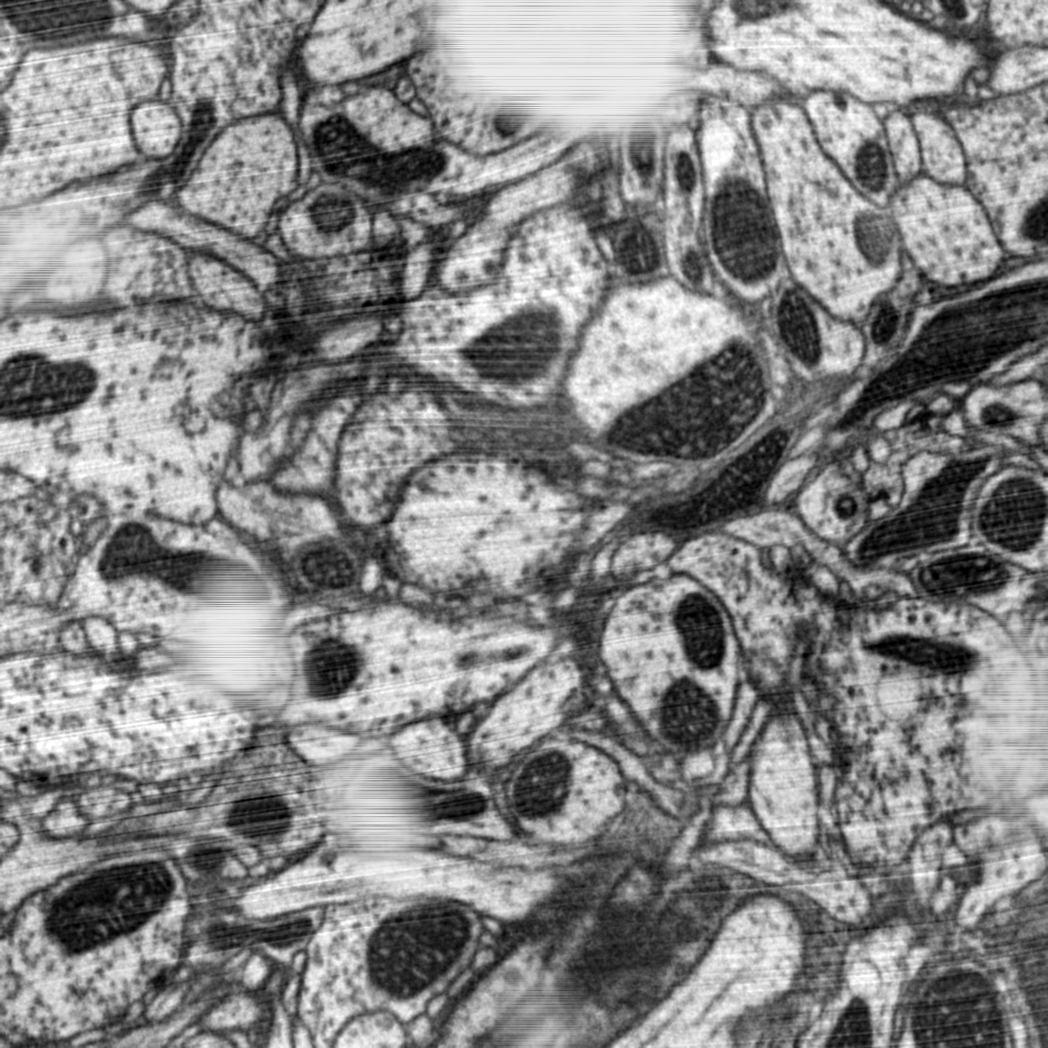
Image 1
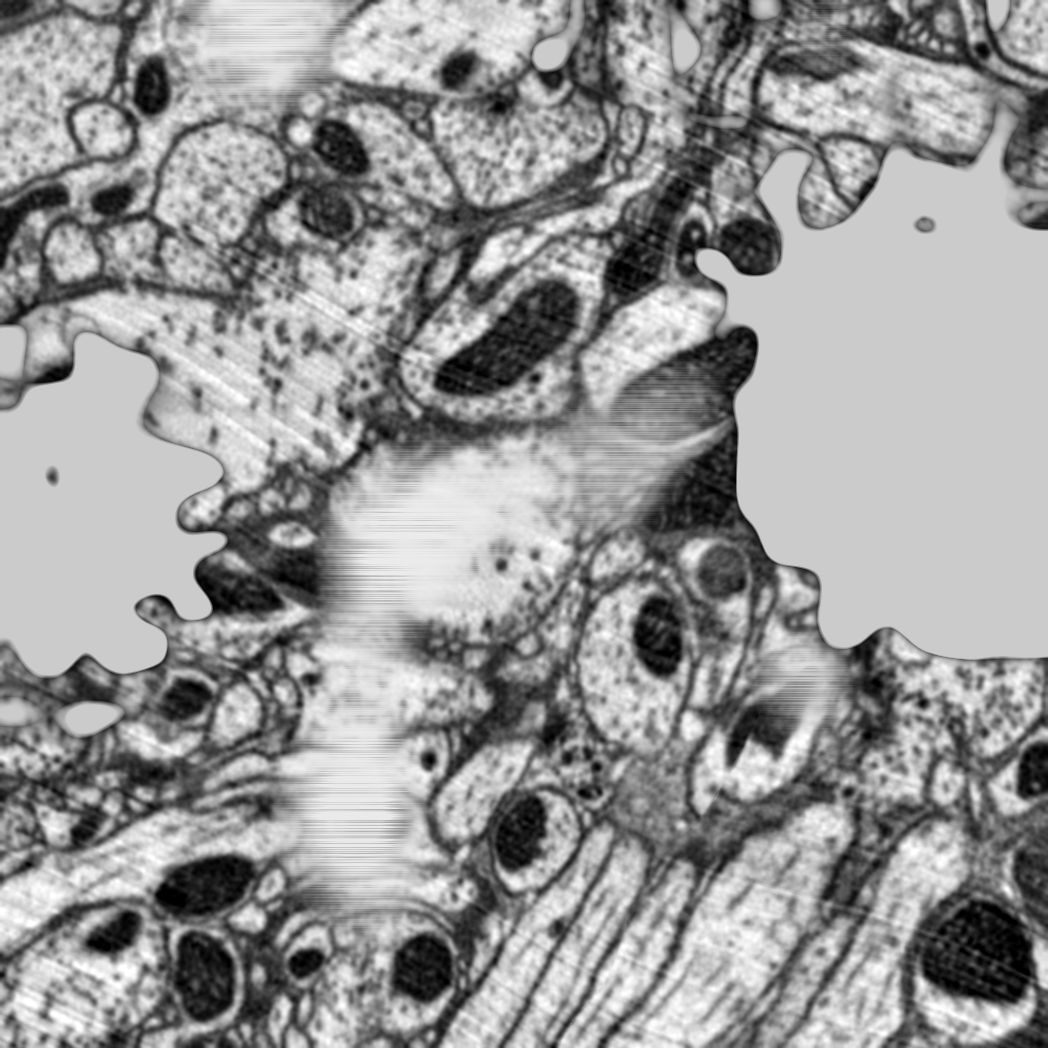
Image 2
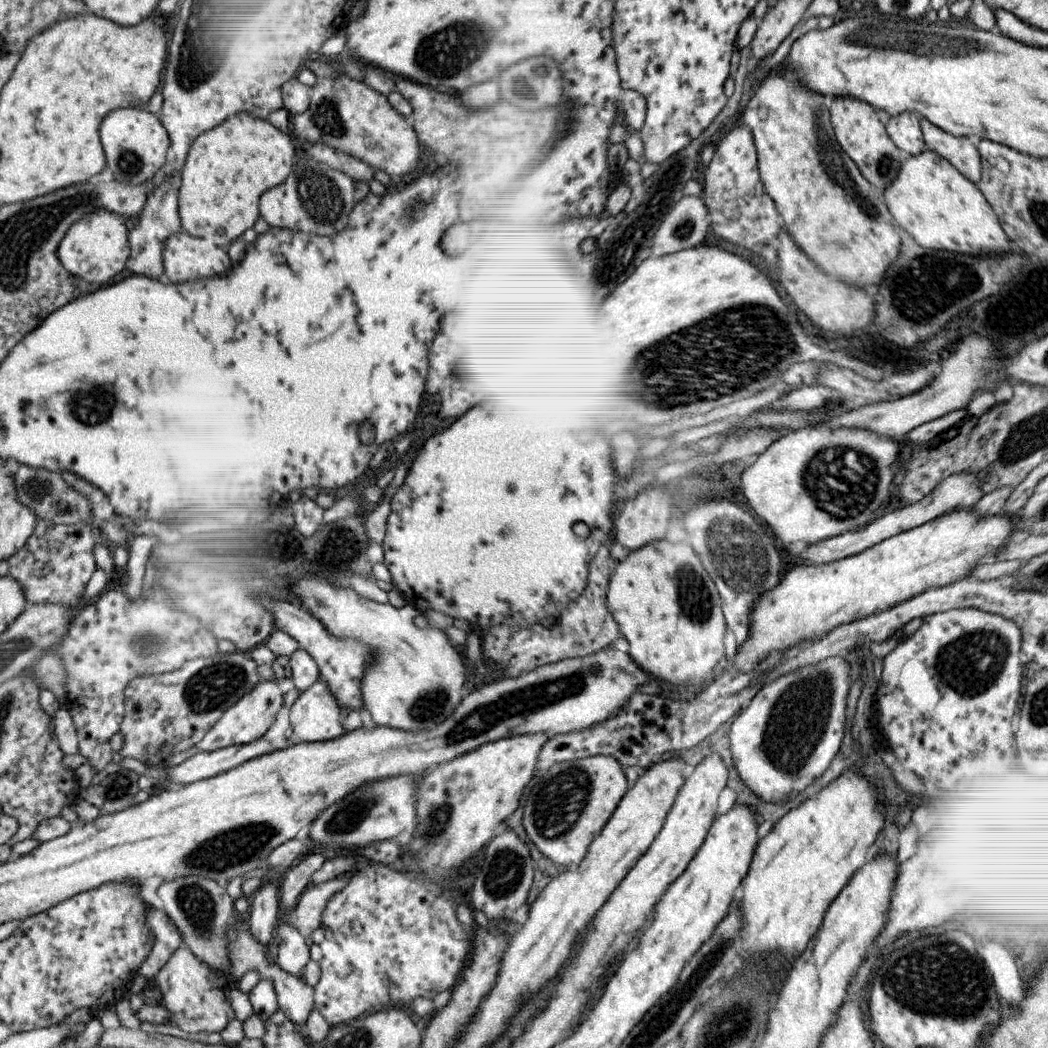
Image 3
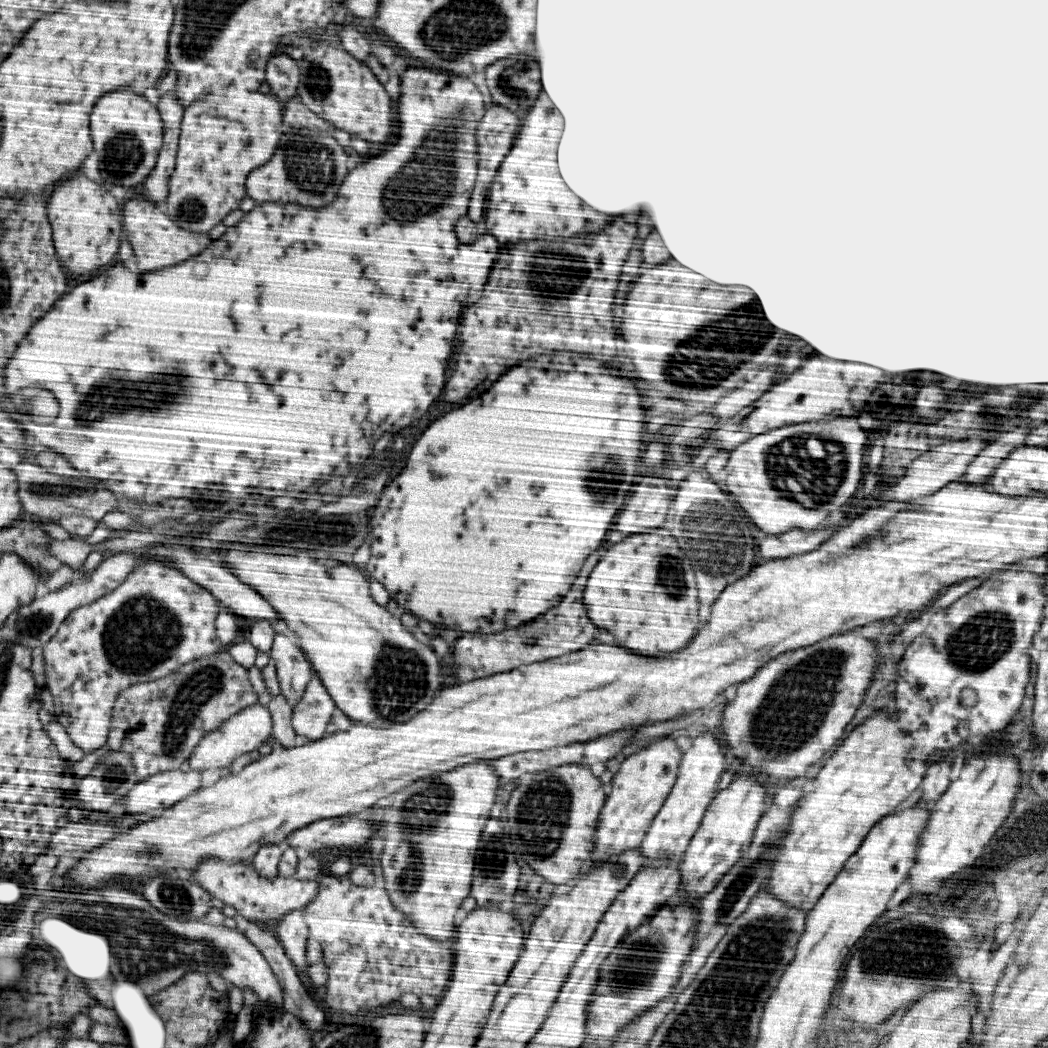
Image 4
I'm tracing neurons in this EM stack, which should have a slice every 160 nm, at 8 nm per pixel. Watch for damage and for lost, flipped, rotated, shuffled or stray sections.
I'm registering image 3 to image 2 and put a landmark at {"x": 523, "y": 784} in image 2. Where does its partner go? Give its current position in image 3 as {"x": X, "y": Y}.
{"x": 565, "y": 747}

